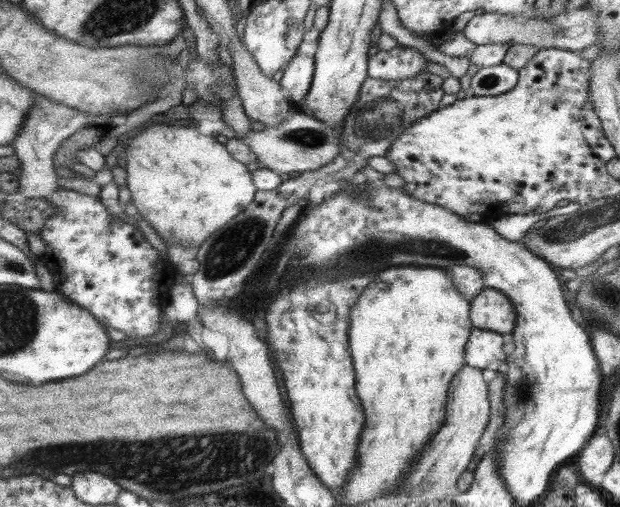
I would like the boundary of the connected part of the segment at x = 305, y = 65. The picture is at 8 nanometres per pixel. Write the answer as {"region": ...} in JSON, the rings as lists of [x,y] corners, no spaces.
{"region":[[[302,53],[294,54],[283,69],[279,86],[294,110],[299,110],[301,97],[310,87],[313,70],[313,58]]]}

